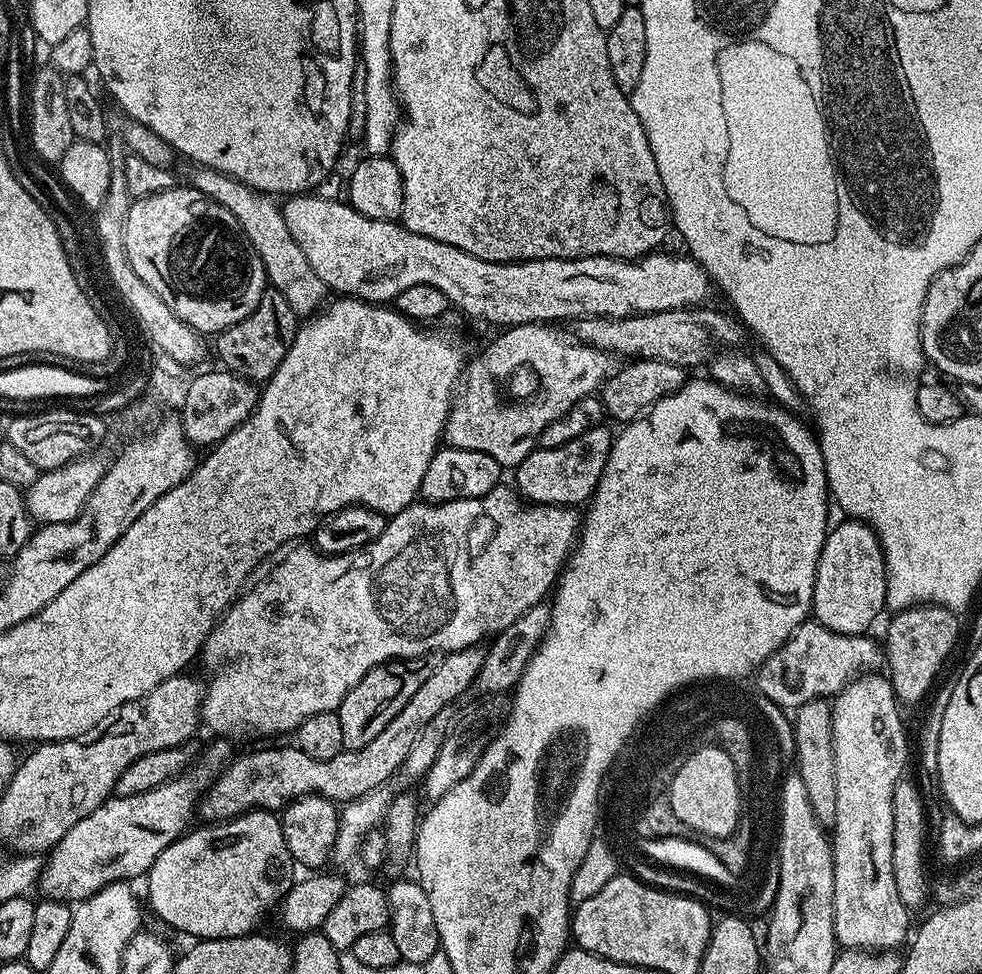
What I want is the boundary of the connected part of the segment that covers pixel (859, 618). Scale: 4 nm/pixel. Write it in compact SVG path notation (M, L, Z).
M855 518L841 519L841 524L829 531L826 542L824 543L824 549L820 555L820 561L818 562L818 570L816 571L816 581L814 582L814 598L812 599L811 615L814 617L816 623L826 626L831 632L837 632L838 634L846 634L847 636L862 636L869 631L868 627L875 622L880 616L880 611L885 611L888 599L886 598L886 586L888 585L888 568L884 565L884 551L880 545L880 540L876 537L876 532L869 524L865 524L863 520Z

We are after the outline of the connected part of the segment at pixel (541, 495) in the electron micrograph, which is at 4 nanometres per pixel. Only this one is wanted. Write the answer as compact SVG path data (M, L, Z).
M597 426L586 430L578 438L553 448L537 447L514 469L515 487L525 501L534 504L583 505L591 501L600 486L602 470L608 461L614 439L613 429Z

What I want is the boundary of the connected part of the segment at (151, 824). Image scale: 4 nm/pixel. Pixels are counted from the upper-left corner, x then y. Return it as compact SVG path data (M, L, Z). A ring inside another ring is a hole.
M220 738L215 742L217 744L205 750L200 768L193 767L175 780L167 780L149 792L133 796L113 795L102 806L98 806L94 814L70 826L56 847L47 853L48 861L43 861L38 881L39 891L44 891L43 895L50 900L79 902L90 898L107 884L132 882L135 876L143 877L149 872L162 850L185 835L189 827L187 824L192 820L192 812L194 816L214 774L229 763L229 741Z

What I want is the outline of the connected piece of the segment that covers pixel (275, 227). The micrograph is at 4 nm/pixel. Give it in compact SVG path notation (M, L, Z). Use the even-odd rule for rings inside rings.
M221 175L216 184L214 199L221 204L240 224L245 236L248 237L252 249L264 267L267 283L276 288L286 302L295 310L297 317L307 318L325 303L326 289L322 278L314 274L310 262L306 262L306 254L294 242L294 234L290 234L290 226L286 226L284 209L279 203L275 204L271 195L255 191L241 180L233 180L230 176Z

